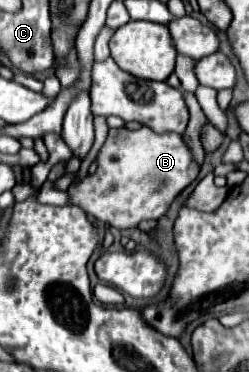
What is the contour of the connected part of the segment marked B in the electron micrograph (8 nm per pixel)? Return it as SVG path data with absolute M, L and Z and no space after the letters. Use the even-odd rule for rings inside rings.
M141 126L139 130L127 130L127 128L109 130L107 140L97 154L97 162L99 162L99 168L95 170L95 174L87 175L83 179L83 184L72 183L69 186L69 204L81 206L93 218L97 218L113 228L119 228L119 230L131 230L131 228L137 228L139 222L143 222L143 220L159 220L161 216L165 216L171 202L199 174L199 168L193 162L193 156L179 134L159 136L145 126Z

